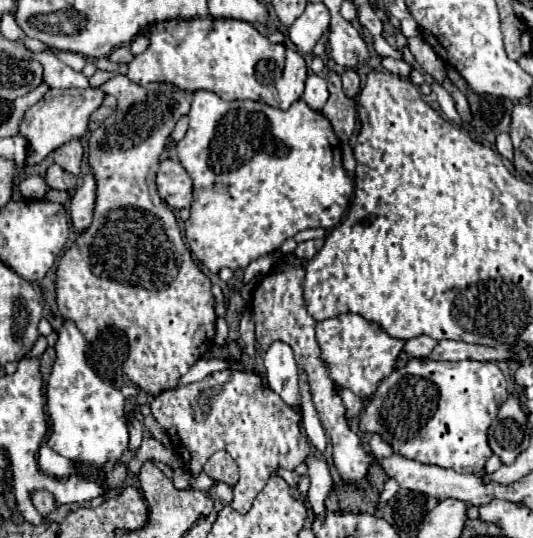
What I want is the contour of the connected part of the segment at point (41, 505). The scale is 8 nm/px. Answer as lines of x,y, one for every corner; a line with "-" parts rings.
36,490
36,492
32,492
30,500
32,500
34,508
36,508
42,516
50,516
50,514
58,508
54,496
52,496
50,492
46,492
46,490

